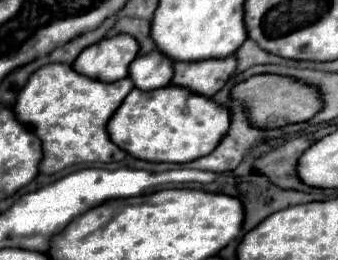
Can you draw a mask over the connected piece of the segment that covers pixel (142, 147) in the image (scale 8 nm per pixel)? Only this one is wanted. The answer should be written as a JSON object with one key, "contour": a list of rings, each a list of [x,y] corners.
{"contour":[[[165,86],[149,92],[133,88],[109,120],[107,130],[113,142],[135,158],[183,164],[211,154],[227,134],[229,124],[231,114],[225,106],[211,98],[197,98],[197,94],[189,94],[189,90]]]}

